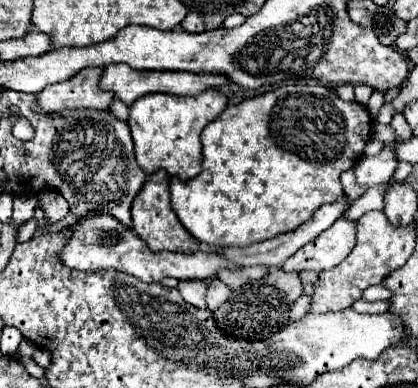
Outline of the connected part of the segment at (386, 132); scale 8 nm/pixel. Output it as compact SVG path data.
M376 124L372 138L378 140L378 142L382 142L382 144L386 144L386 142L390 142L390 140L398 140L398 136L396 136L396 132L394 132L394 128L392 128L390 124L388 124L388 126Z

